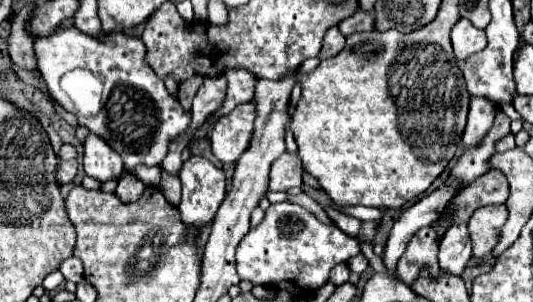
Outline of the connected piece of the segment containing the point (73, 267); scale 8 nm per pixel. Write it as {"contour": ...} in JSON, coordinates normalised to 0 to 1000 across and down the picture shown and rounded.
{"contour":[[[129,854],[111,887],[126,927],[137,927],[141,940],[156,927],[156,874],[144,854]]]}

